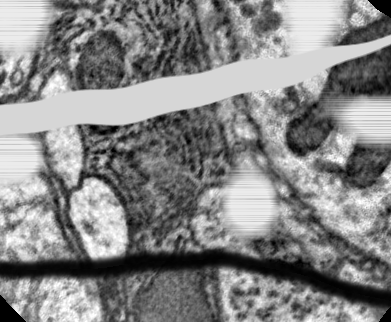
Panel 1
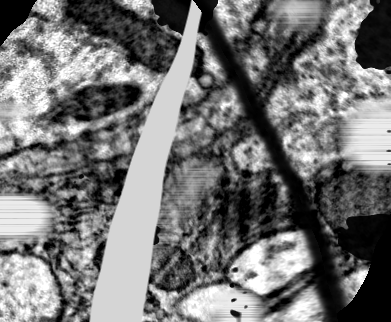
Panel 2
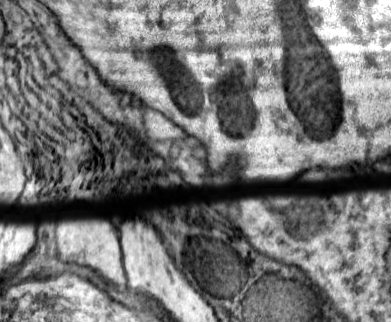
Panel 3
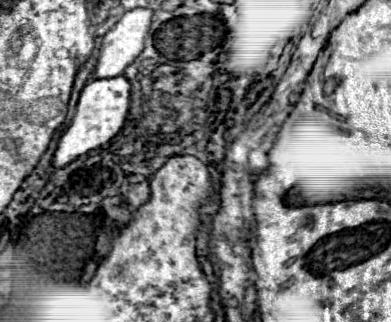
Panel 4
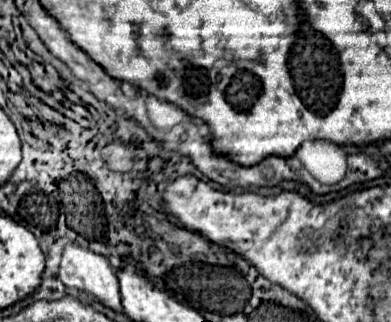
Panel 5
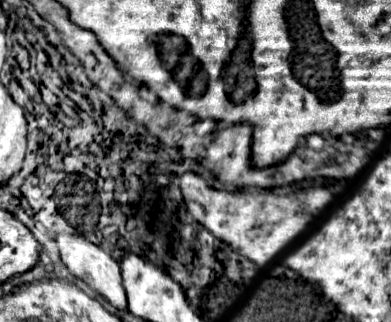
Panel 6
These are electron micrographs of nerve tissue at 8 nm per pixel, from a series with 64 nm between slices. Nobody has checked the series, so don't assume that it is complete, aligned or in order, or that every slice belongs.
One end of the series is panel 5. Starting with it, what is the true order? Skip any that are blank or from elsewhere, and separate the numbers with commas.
5, 3, 6, 2, 4, 1

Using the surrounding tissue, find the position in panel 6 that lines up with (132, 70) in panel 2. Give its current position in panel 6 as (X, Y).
(215, 64)

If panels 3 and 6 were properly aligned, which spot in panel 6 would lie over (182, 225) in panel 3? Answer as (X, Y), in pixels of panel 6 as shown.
(191, 274)

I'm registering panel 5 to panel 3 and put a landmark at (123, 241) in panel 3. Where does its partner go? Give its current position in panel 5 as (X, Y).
(117, 265)

